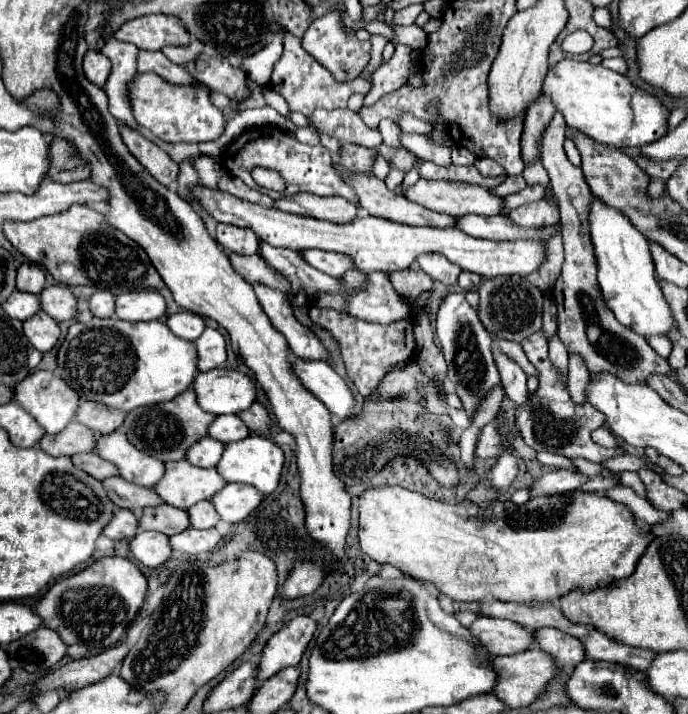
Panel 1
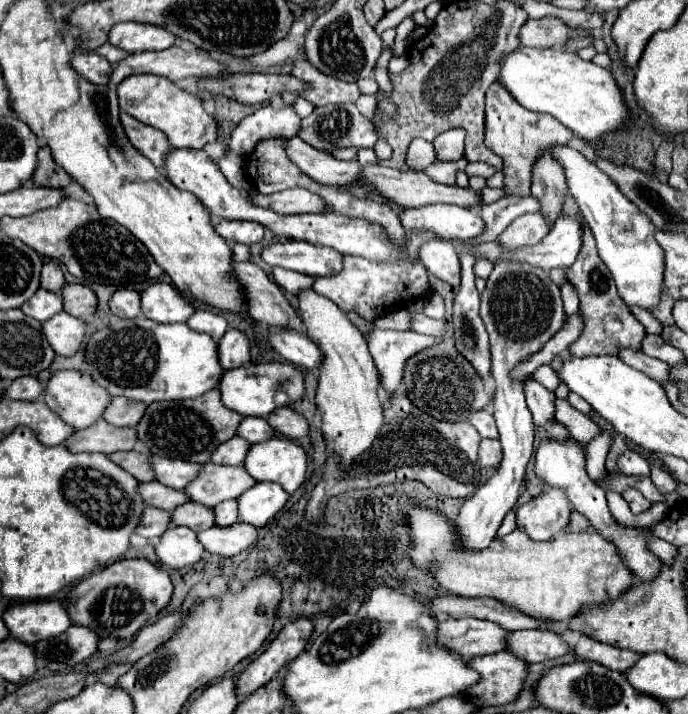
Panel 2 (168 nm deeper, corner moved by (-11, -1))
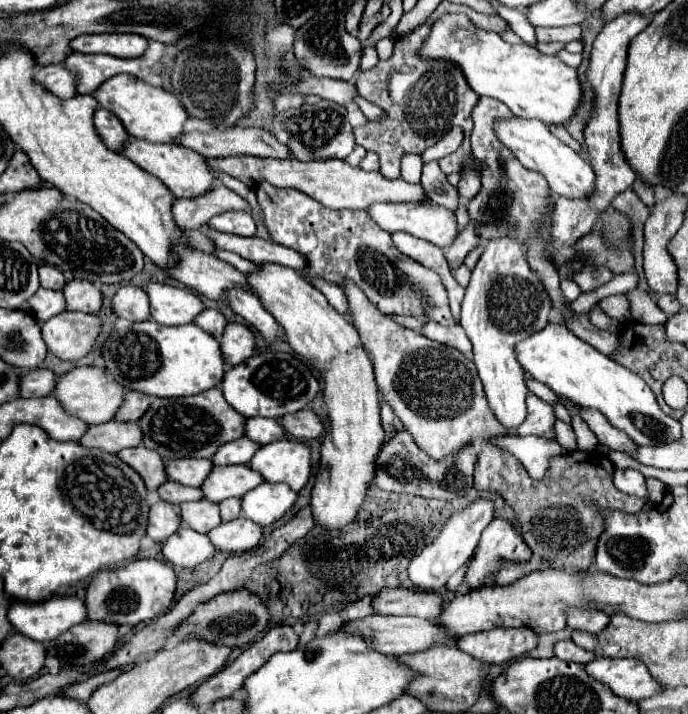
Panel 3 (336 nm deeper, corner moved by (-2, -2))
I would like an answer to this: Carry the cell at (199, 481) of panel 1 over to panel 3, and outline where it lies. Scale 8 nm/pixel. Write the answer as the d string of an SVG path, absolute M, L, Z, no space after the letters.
M214 465L208 473L206 481L202 483L204 497L242 497L250 489L262 483L262 475L254 473L248 465L228 465L220 467Z

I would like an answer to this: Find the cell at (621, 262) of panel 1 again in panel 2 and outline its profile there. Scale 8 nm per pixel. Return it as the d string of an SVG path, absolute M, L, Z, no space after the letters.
M551 146L551 156L561 164L565 172L565 180L569 186L569 194L577 204L581 216L591 228L601 260L611 270L617 290L627 306L641 306L651 310L661 296L663 290L663 250L653 238L655 226L631 200L619 192L613 180L597 168L595 162L589 162L581 152L571 146Z

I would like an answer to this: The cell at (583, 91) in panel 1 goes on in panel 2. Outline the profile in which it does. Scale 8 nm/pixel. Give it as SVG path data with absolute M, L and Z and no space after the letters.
M515 48L501 60L497 82L501 82L523 108L551 114L575 132L575 136L585 140L599 140L603 134L613 132L629 120L623 94L611 72L559 48Z

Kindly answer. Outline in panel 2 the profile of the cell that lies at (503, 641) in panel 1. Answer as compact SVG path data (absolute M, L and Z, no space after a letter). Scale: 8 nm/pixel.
M449 618L437 620L437 644L441 648L459 652L465 658L495 654L505 648L507 630L499 624L477 618Z

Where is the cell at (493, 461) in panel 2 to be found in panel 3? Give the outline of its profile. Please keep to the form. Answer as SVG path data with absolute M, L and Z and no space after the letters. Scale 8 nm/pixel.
M484 441L474 469L474 487L478 491L498 491L516 511L522 537L530 545L532 555L564 569L588 569L592 565L594 545L602 533L602 517L598 517L596 509L590 509L586 501L594 499L598 507L622 509L626 513L638 513L646 503L642 497L626 495L614 487L612 461L600 451L572 451L554 457L546 481L534 481L516 457Z

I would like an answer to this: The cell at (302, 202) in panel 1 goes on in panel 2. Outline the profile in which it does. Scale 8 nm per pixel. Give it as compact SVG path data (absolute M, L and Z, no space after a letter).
M293 188L287 192L277 192L277 194L255 194L255 196L247 196L249 200L253 200L253 204L271 208L273 212L279 212L283 216L287 214L305 214L305 212L325 212L325 204L317 194L311 194L305 188Z

